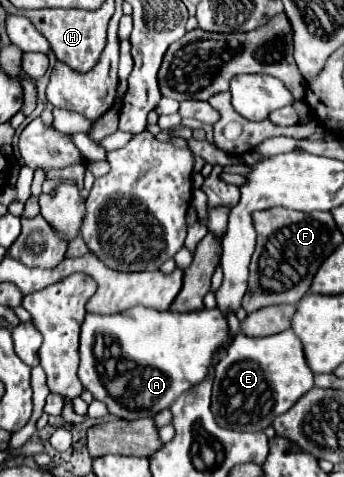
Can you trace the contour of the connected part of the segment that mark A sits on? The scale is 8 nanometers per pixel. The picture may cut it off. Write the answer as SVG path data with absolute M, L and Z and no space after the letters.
M132 307L116 315L88 313L80 331L80 369L78 377L96 401L106 403L108 411L120 419L154 417L168 409L182 393L202 383L210 375L212 357L232 343L230 329L222 311L200 309L190 313L156 311L148 307Z

